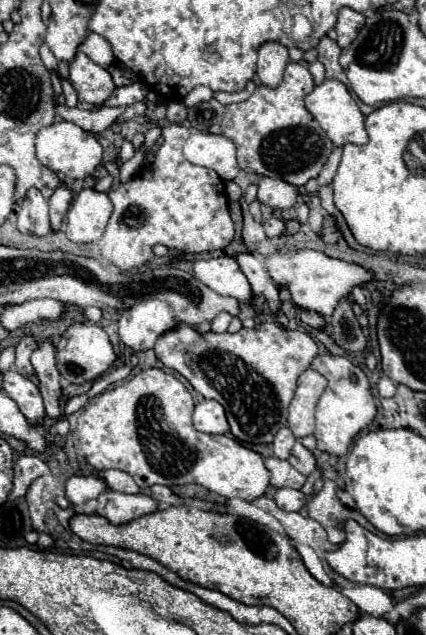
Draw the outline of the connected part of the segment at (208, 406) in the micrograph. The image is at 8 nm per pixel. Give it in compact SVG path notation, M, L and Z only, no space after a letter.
M201 400L195 406L193 426L199 432L205 432L205 434L225 434L225 432L229 432L225 410L215 400Z

